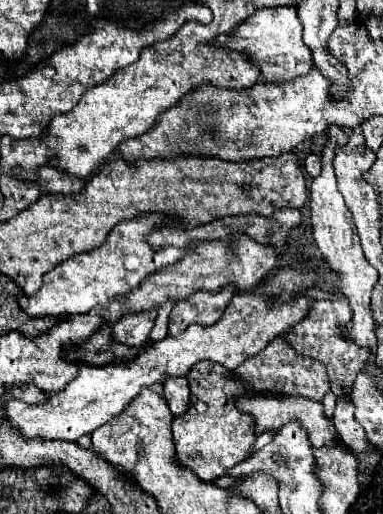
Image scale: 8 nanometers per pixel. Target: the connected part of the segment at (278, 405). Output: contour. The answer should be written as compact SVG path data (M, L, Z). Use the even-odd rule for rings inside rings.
M253 396L253 398L243 398L243 400L237 400L239 404L239 410L243 412L251 412L251 416L255 418L257 422L257 434L265 432L265 430L277 430L279 426L283 426L283 422L289 422L293 418L297 418L301 422L301 426L309 432L309 438L311 438L311 444L315 448L325 448L325 446L337 446L337 448L349 448L337 434L337 428L333 424L331 418L325 416L325 410L323 410L323 404L321 402L315 402L315 400L309 400L309 398L301 398L301 396Z

